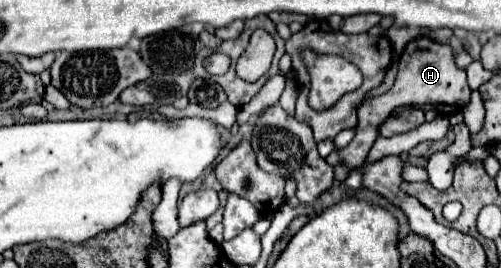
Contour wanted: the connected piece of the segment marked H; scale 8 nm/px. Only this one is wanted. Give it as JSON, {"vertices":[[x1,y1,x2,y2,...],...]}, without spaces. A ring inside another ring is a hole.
{"vertices":[[421,37,421,39,413,39,401,59,399,59,399,73,395,79,395,85,375,97,365,101,359,107,359,123,357,123,357,133,353,137,353,141,345,147,345,149,335,149,329,157,327,163,329,165,345,165,349,171,359,169,365,163,365,157,369,153,369,149,373,147,375,139,377,139,377,127,391,115,393,109,397,109,399,105,433,105,433,107,447,107,447,111,455,111,457,107,463,109,467,105,471,97,471,89,467,87,467,79,465,79,465,71,455,67,453,61,453,51,447,45,439,45,429,37]]}

